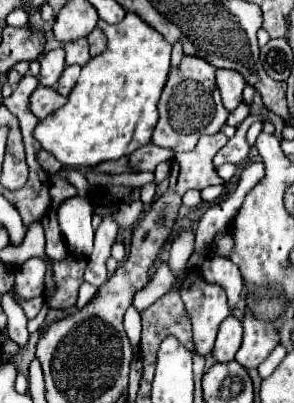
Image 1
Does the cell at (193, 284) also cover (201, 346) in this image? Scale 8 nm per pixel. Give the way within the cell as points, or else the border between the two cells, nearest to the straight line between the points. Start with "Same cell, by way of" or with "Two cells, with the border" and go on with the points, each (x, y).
Same cell, by way of (206, 345)

